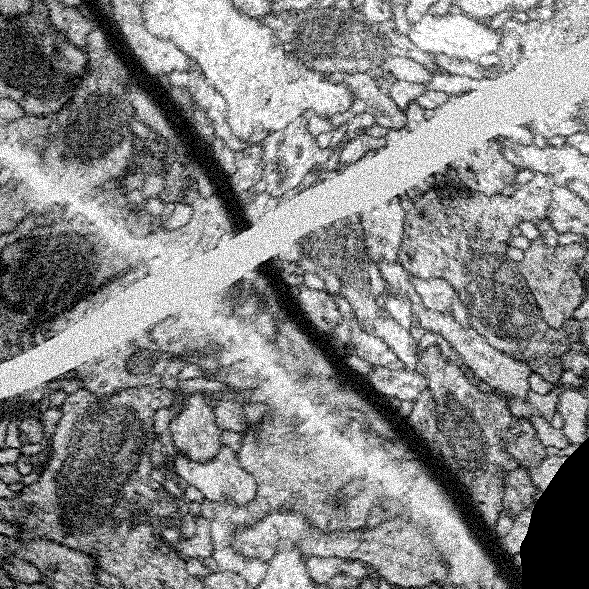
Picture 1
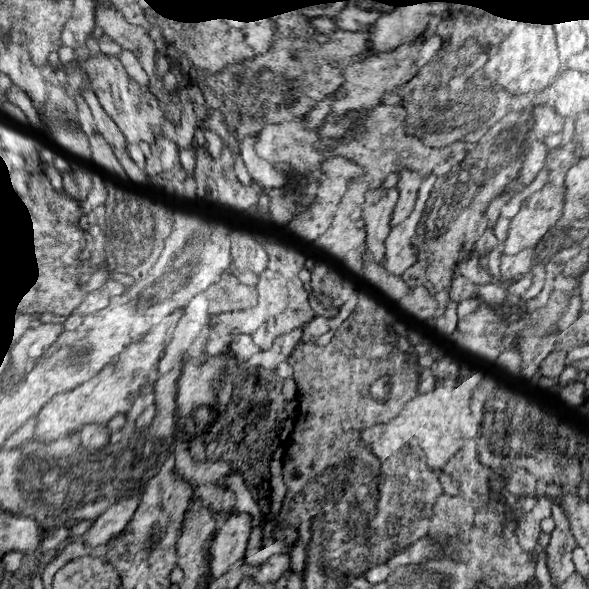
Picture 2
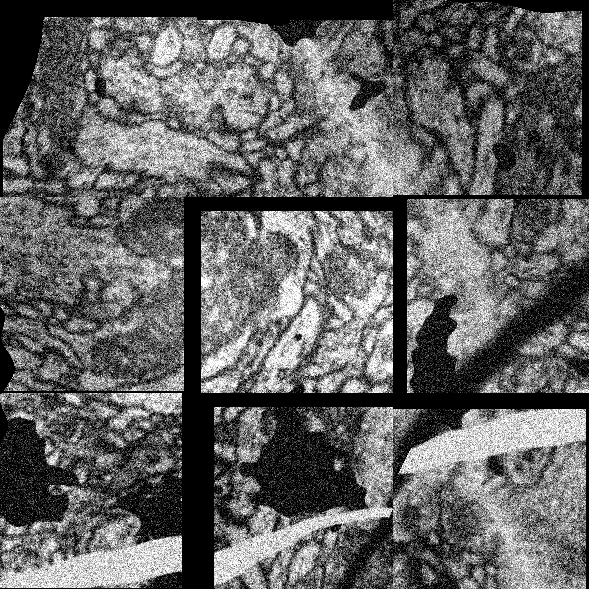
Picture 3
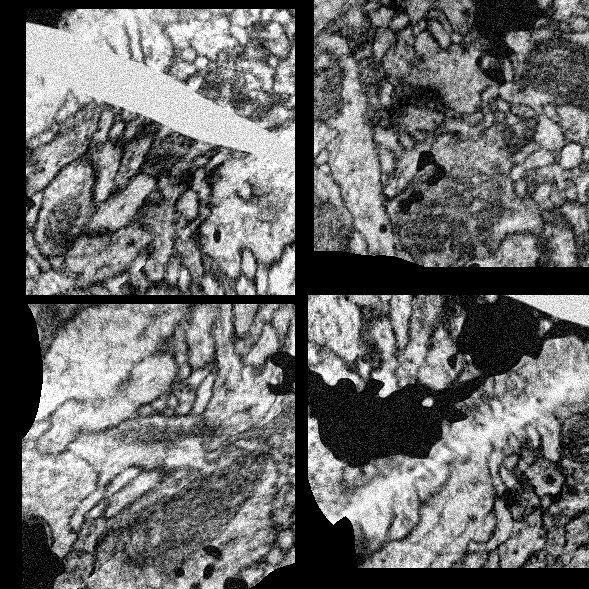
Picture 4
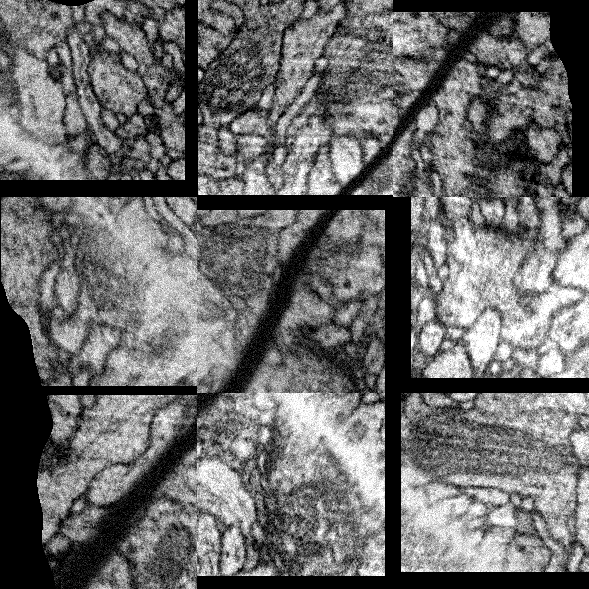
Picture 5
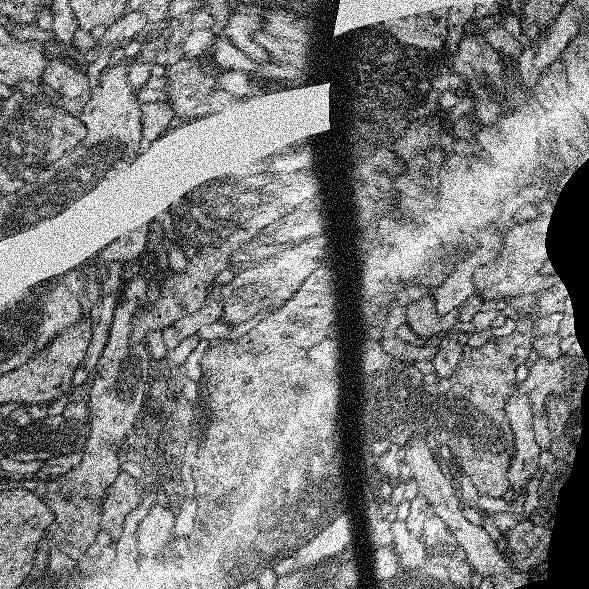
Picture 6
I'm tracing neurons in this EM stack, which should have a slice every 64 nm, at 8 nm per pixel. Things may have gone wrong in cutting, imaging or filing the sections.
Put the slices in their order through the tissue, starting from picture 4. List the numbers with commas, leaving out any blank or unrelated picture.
4, 1, 5, 2, 6, 3

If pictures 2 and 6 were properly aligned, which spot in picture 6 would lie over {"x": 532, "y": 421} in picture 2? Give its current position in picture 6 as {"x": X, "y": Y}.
{"x": 402, "y": 403}

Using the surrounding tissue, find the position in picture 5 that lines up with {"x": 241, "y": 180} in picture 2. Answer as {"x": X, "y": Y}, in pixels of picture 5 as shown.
{"x": 216, "y": 157}

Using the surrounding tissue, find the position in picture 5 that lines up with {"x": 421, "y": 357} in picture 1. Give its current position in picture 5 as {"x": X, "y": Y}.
{"x": 308, "y": 139}

